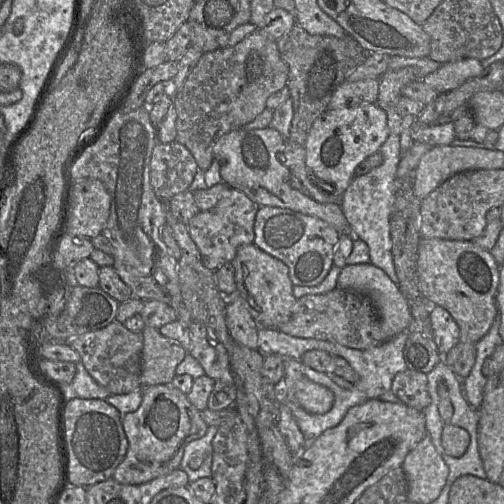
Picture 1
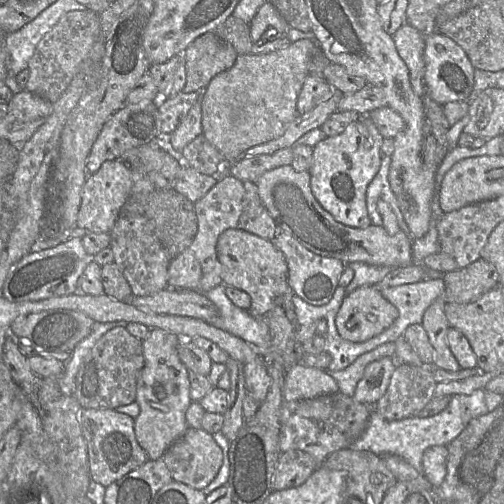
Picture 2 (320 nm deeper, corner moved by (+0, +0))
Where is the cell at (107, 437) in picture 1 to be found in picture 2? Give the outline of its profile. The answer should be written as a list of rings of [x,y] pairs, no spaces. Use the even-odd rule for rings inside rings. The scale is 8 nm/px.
[[[81,409],[80,425],[87,444],[91,480],[108,487],[148,460],[138,444],[134,432],[134,419],[112,409]]]

